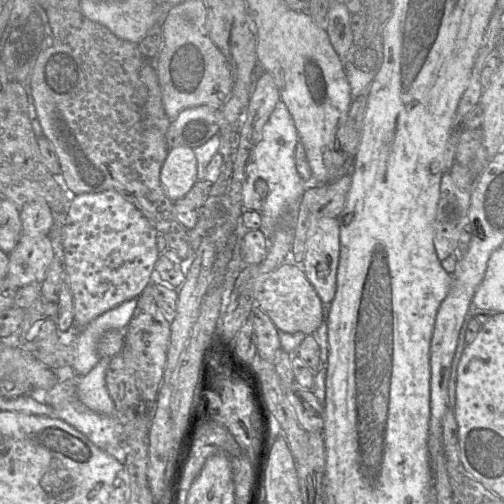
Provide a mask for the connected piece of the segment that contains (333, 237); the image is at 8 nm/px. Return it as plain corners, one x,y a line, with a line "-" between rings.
338,218
318,219
309,229
305,258
300,265
325,306
330,305
336,293
339,230

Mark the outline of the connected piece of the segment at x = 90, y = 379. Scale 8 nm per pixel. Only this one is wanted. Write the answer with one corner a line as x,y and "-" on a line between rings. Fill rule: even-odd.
100,358
97,365
85,376
77,378
77,397
90,410
111,416
115,405
106,387
105,376
112,358

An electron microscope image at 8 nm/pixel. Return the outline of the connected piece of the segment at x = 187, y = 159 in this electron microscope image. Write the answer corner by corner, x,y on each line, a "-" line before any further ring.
187,146
170,149
161,168
160,181
171,201
184,197
198,181
194,150

